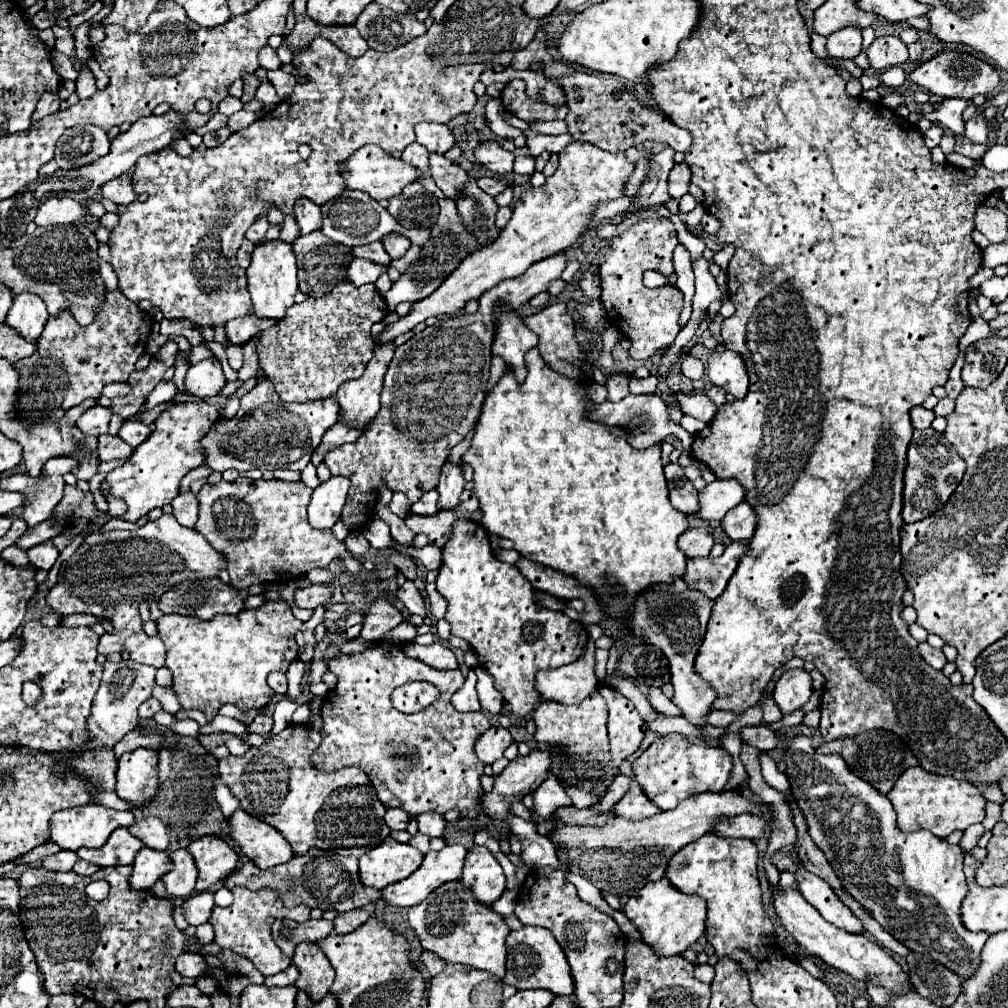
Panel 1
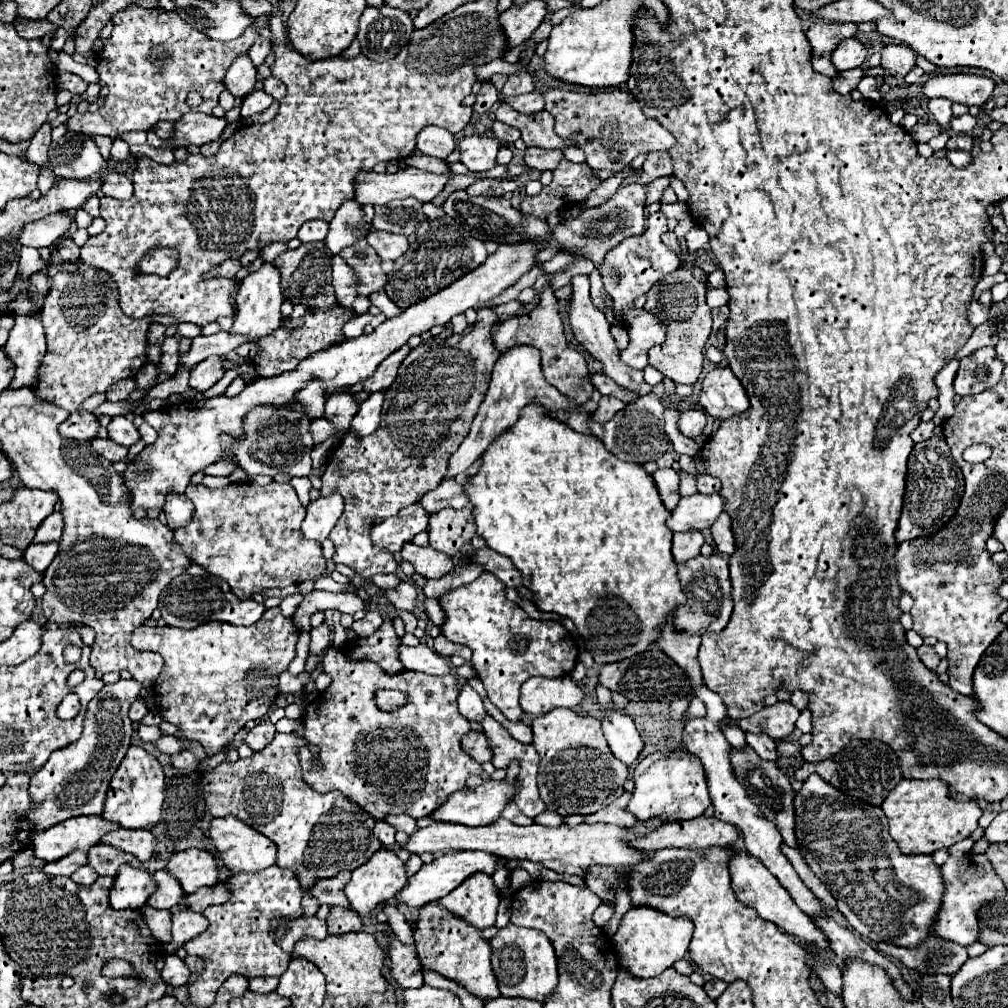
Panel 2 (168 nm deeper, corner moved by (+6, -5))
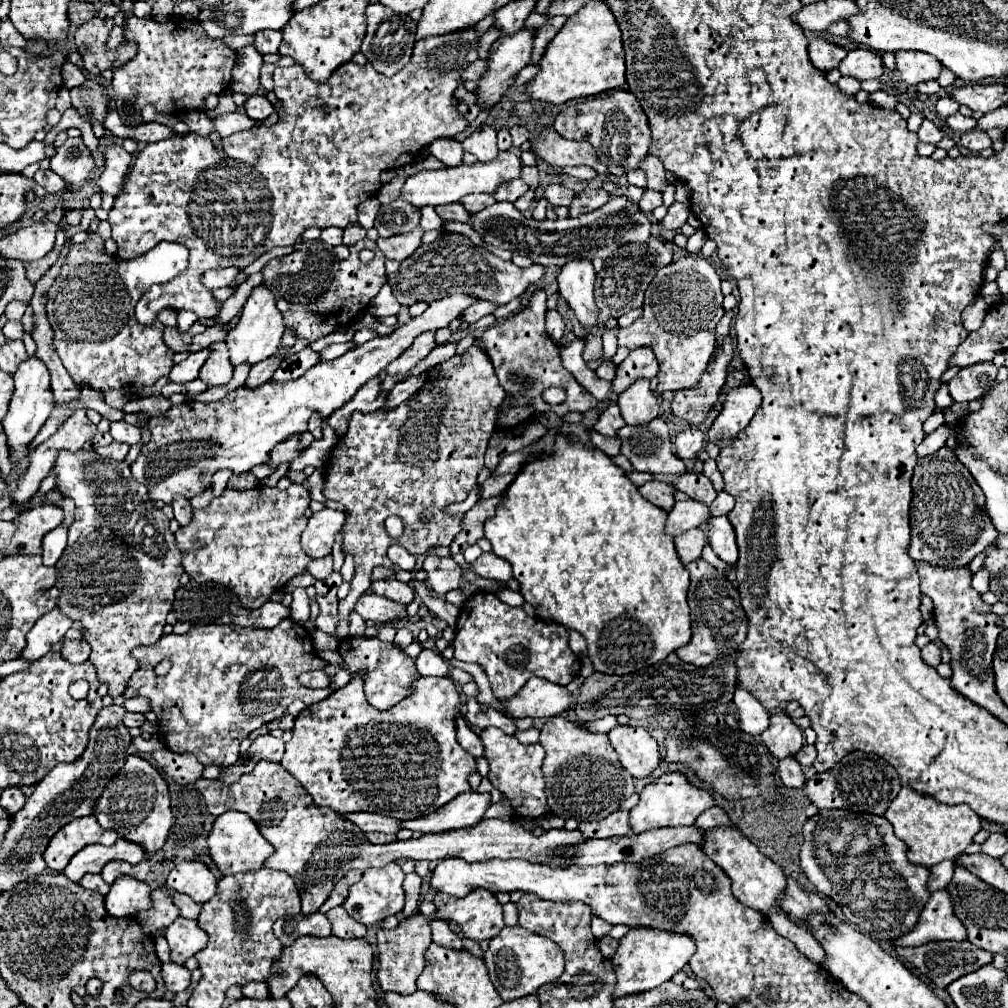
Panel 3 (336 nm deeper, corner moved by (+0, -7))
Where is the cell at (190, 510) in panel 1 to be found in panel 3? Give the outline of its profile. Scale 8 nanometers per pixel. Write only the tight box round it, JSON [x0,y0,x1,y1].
[172,496,192,526]

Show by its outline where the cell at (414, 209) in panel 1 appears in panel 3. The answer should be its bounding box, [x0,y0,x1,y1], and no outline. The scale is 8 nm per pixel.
[374,200,420,238]

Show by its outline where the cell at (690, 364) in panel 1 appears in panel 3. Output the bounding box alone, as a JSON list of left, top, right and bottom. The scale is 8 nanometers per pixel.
[618,254,724,392]

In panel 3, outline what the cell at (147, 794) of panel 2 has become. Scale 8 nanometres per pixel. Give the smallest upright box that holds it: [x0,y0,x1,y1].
[92,756,172,858]

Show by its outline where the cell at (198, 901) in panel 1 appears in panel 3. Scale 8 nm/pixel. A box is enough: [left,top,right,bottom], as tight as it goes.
[166,918,208,964]

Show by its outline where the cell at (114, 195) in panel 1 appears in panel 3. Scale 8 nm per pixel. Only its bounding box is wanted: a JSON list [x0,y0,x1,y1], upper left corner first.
[98,146,132,196]

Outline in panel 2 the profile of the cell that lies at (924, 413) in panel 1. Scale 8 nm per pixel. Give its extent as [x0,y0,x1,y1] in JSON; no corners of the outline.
[912,422,934,442]

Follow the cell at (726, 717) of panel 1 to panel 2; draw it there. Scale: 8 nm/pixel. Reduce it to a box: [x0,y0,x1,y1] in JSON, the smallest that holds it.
[722,702,800,740]

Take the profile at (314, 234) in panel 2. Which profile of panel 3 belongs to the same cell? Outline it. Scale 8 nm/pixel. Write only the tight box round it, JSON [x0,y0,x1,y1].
[320,228,342,246]

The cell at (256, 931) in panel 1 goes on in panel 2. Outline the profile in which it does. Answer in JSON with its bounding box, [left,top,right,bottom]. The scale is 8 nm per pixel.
[184,866,304,1006]

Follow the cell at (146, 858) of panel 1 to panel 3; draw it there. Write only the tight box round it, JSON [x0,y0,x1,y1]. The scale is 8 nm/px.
[104,876,152,918]

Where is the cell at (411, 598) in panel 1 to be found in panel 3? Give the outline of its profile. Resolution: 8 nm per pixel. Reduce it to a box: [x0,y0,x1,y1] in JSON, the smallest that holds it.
[370,578,414,604]

